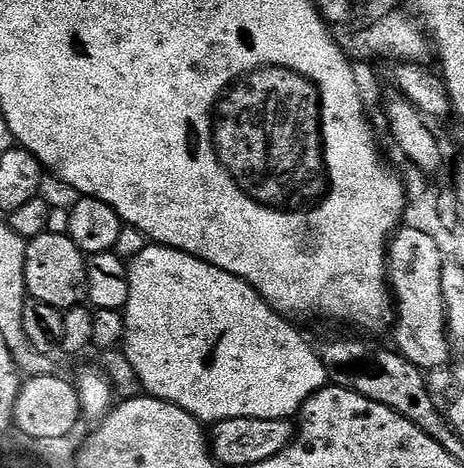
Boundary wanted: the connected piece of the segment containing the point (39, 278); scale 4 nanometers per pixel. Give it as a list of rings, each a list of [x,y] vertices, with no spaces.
[[[50,230],[26,243],[25,291],[32,299],[62,310],[80,308],[88,301],[87,257],[64,231]]]

